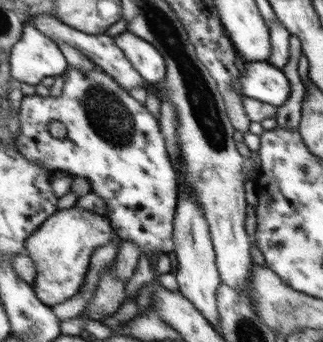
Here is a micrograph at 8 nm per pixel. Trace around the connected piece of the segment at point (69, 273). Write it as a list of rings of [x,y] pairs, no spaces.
[[[76,206],[58,209],[50,215],[25,240],[24,245],[24,253],[35,264],[36,276],[32,286],[37,299],[51,308],[74,297],[80,292],[80,287],[86,279],[86,271],[93,250],[109,245],[114,239],[119,239],[119,237],[110,225],[107,215],[81,210]]]

